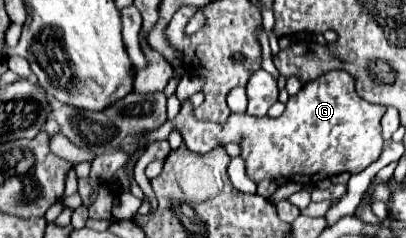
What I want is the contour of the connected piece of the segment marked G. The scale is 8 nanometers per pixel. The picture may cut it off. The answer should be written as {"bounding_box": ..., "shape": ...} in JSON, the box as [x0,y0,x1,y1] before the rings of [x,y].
{"bounding_box":[149,70,385,186],"shape":[[[329,70],[327,74],[321,74],[319,78],[315,78],[315,82],[307,82],[307,86],[303,86],[297,96],[291,96],[287,102],[287,110],[279,118],[269,118],[269,116],[255,118],[249,114],[231,114],[225,126],[211,124],[211,122],[197,122],[197,120],[193,120],[193,105],[186,100],[173,122],[165,122],[163,126],[159,126],[157,130],[153,130],[149,134],[149,142],[163,140],[169,136],[169,132],[173,128],[177,128],[181,132],[187,148],[196,153],[204,154],[217,148],[218,145],[239,144],[241,158],[245,160],[247,176],[255,184],[259,184],[261,180],[285,178],[285,180],[291,180],[297,184],[311,186],[311,184],[315,184],[315,178],[319,182],[319,180],[325,180],[325,178],[329,178],[333,174],[341,174],[341,172],[357,174],[379,158],[379,154],[383,150],[379,120],[381,120],[383,112],[385,110],[381,104],[369,104],[357,96],[355,78],[347,70]]]}

